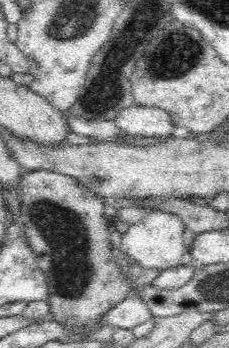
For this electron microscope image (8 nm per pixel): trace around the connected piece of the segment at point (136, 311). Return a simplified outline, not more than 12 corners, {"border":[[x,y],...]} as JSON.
{"border":[[130,295],[100,325],[133,330],[152,318],[150,308]]}

